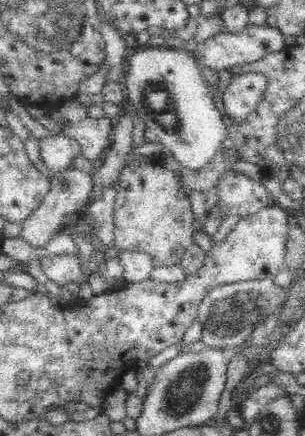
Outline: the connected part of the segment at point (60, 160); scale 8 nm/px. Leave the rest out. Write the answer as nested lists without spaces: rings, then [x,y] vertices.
[[[65,134],[42,139],[40,145],[41,158],[53,172],[72,166],[74,159],[78,159],[82,151],[80,142]]]

